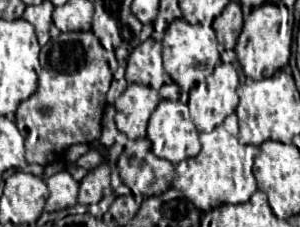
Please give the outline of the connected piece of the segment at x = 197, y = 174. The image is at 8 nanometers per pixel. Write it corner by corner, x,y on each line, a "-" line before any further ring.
229,115
221,125
217,125
213,131
209,133
201,133
199,139
201,139
201,151
199,155
195,157
189,157
187,161
187,167
179,167
175,169
175,179
173,181
173,187
179,191
185,193
185,197
201,211
211,211
219,205
227,205
227,203
247,203
251,199
251,195
257,191
257,183
255,183
255,177
253,174
254,158
259,153
259,148
253,145
241,145
239,139
237,139
237,133
239,133
239,127
237,127
237,115

